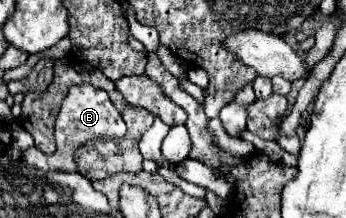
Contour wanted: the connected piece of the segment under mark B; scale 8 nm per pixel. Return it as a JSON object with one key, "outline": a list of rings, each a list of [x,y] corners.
{"outline":[[[81,84],[69,90],[67,98],[61,104],[61,112],[57,116],[57,149],[51,155],[45,155],[35,146],[28,148],[22,155],[22,161],[31,167],[43,170],[43,172],[77,172],[77,162],[75,162],[75,152],[81,148],[85,142],[91,138],[101,138],[101,140],[119,140],[127,132],[125,122],[113,102],[109,100],[107,92],[91,86],[91,84]]]}

